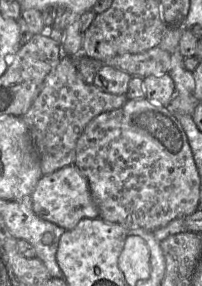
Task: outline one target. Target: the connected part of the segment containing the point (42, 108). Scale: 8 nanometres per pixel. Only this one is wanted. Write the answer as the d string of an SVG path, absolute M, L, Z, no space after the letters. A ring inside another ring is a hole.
M64 55L46 76L29 110L22 116L37 150L43 175L74 164L76 143L86 125L103 112L120 108L127 95L111 94L83 81L73 59Z

